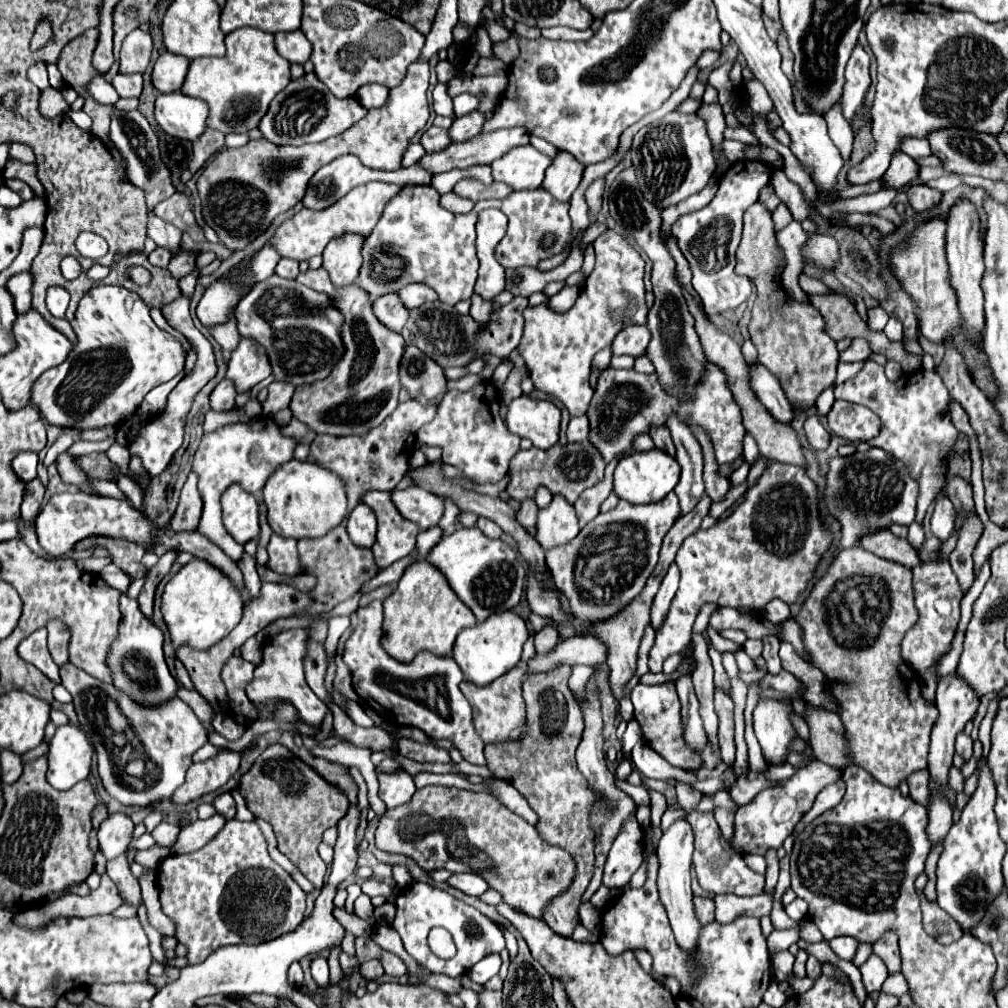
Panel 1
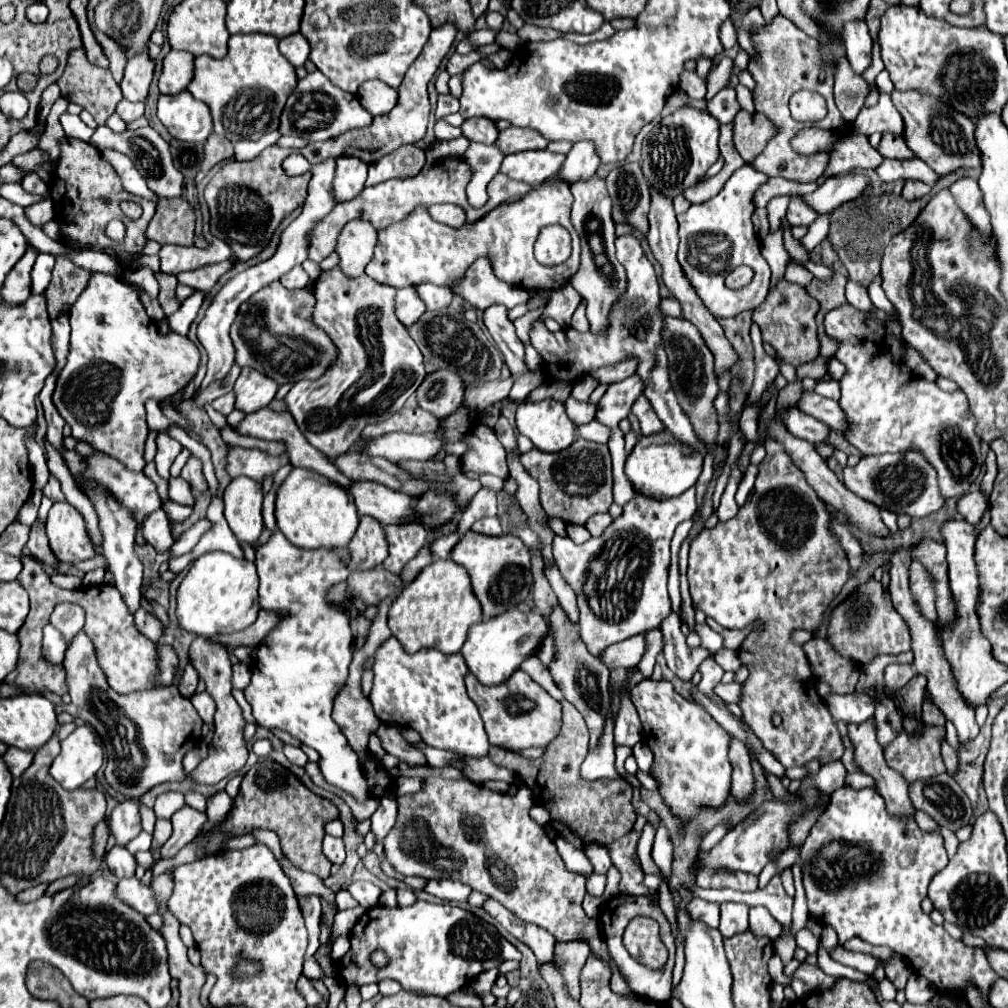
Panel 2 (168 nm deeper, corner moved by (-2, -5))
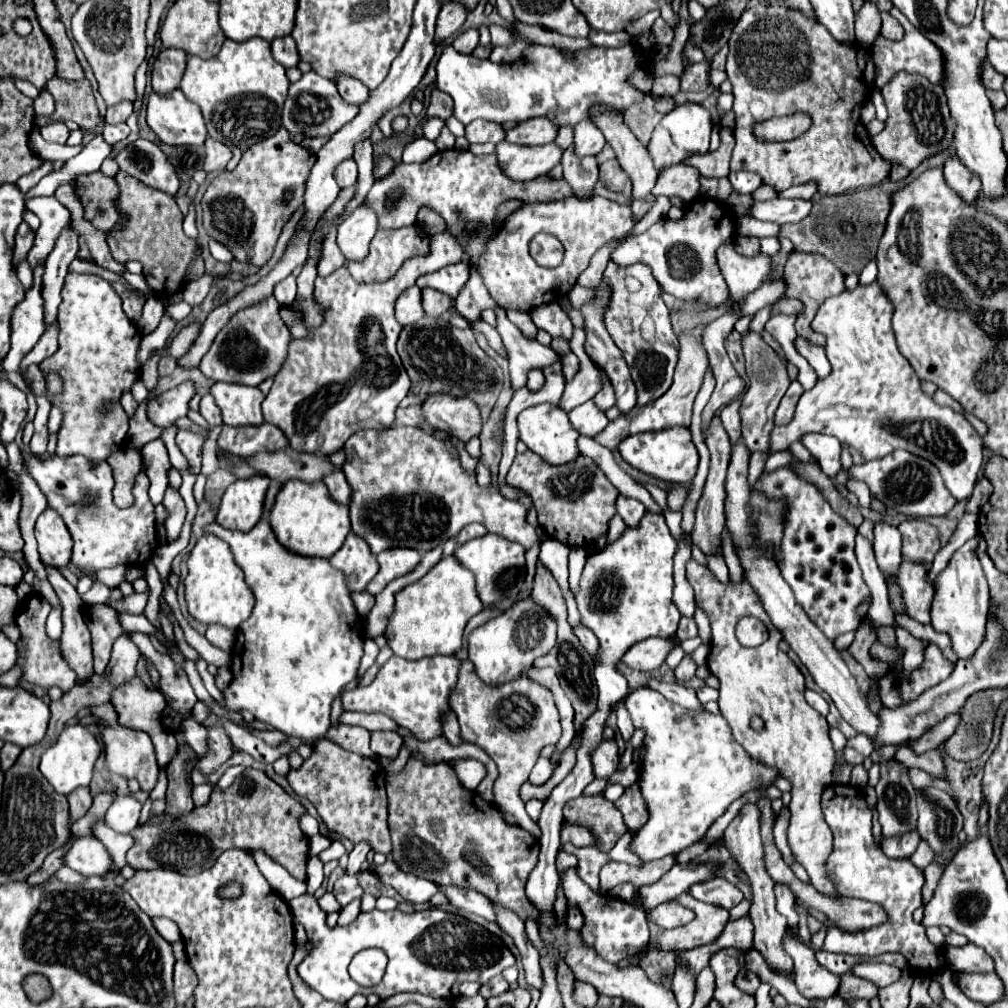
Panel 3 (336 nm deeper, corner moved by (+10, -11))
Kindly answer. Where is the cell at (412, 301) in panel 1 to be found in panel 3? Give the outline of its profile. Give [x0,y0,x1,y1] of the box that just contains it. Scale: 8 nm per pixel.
[423,289,453,317]

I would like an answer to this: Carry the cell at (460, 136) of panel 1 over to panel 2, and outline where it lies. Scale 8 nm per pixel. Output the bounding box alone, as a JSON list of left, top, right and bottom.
[461,117,499,145]

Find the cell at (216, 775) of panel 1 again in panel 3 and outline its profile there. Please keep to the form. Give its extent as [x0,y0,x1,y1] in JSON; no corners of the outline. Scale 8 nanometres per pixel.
[197,729,233,775]

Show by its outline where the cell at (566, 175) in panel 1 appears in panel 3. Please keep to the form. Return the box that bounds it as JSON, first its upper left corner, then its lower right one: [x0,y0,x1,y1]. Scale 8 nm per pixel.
[575,119,605,155]

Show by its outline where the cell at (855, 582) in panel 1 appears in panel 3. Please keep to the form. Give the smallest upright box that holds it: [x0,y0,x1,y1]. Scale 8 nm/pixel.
[896,559,933,625]

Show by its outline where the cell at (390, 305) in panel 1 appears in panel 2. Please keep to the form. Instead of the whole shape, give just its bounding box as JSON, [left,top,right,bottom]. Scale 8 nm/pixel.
[395,287,425,327]

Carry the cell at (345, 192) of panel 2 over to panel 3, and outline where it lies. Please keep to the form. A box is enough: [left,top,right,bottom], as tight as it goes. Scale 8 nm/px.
[335,159,357,189]

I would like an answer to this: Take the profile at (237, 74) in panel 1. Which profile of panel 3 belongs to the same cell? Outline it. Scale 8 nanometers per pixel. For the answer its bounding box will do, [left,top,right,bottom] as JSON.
[179,37,289,151]

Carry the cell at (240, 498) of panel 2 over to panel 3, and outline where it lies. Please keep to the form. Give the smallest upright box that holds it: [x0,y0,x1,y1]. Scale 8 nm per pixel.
[215,475,269,531]

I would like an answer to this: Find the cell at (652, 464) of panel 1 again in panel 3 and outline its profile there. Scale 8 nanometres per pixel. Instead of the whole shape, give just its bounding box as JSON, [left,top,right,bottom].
[619,427,699,483]

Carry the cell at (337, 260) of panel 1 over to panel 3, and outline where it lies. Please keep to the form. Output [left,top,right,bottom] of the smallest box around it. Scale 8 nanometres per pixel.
[337,203,379,261]

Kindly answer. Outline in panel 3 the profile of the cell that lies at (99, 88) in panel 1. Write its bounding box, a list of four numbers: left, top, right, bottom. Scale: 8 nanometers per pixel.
[25,135,111,199]

